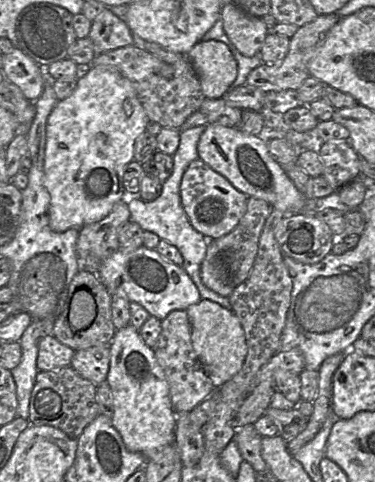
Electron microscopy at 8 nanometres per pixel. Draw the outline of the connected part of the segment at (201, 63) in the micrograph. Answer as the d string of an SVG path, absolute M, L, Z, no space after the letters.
M199 41L186 55L196 71L206 98L222 98L237 77L237 62L221 41Z

